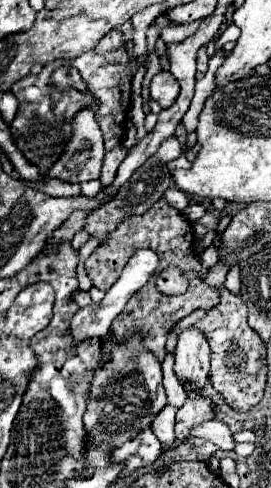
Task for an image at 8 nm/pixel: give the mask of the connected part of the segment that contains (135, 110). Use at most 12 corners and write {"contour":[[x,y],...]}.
{"contour":[[139,65],[132,81],[129,115],[137,128],[136,142],[147,132],[142,110],[145,66]]}

